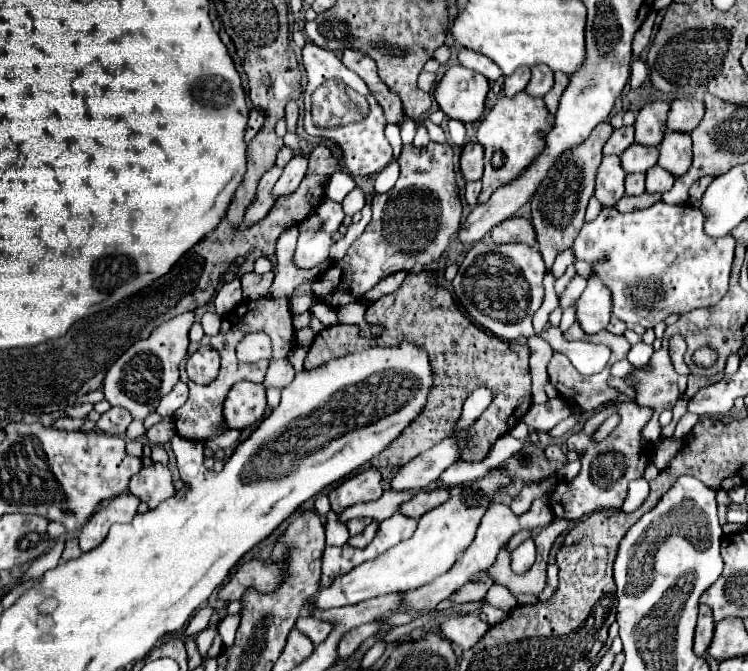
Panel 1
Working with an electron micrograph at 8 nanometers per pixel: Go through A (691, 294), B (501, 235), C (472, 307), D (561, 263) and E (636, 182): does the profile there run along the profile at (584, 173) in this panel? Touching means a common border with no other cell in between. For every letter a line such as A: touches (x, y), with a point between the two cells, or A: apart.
A: touches (577, 235)
B: touches (534, 231)
C: touches (541, 256)
D: touches (558, 254)
E: apart

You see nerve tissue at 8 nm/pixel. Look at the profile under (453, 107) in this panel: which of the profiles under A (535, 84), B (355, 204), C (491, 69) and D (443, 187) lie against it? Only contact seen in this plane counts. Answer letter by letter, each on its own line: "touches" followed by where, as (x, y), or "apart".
A: apart
B: apart
C: touches (475, 71)
D: apart

